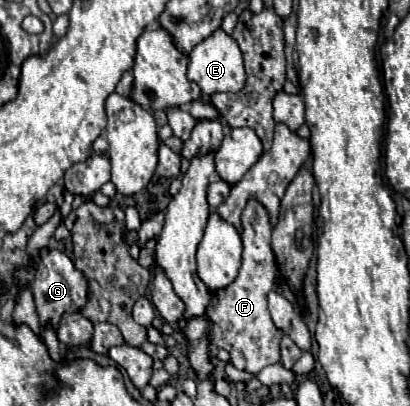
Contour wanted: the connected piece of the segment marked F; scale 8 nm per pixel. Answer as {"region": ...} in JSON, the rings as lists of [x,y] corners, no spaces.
{"region":[[[249,201],[241,215],[241,221],[243,221],[241,271],[229,287],[213,293],[213,303],[207,311],[213,323],[211,349],[227,349],[231,355],[231,363],[237,369],[259,373],[263,367],[279,363],[281,331],[273,325],[267,309],[267,293],[273,289],[277,265],[271,249],[271,225],[265,207],[259,201]]]}

